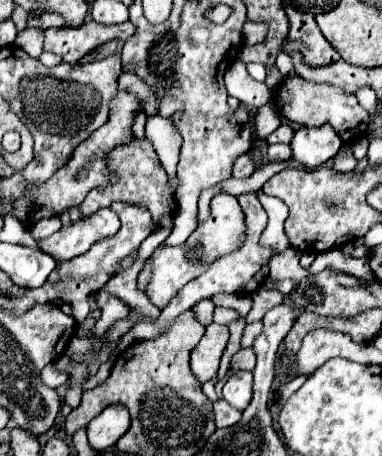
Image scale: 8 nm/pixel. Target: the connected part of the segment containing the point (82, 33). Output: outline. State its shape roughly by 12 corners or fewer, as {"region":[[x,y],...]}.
{"region":[[129,21],[47,29],[45,51],[75,65],[95,47],[133,35]]}

